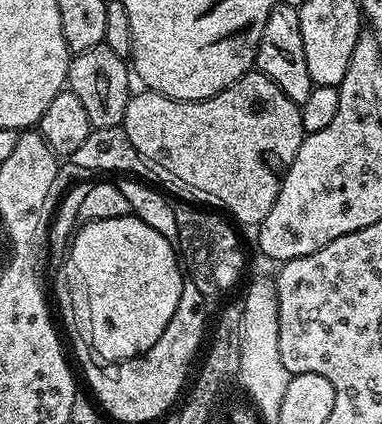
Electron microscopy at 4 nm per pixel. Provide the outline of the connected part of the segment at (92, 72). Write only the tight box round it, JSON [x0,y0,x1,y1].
[66,43,130,128]

